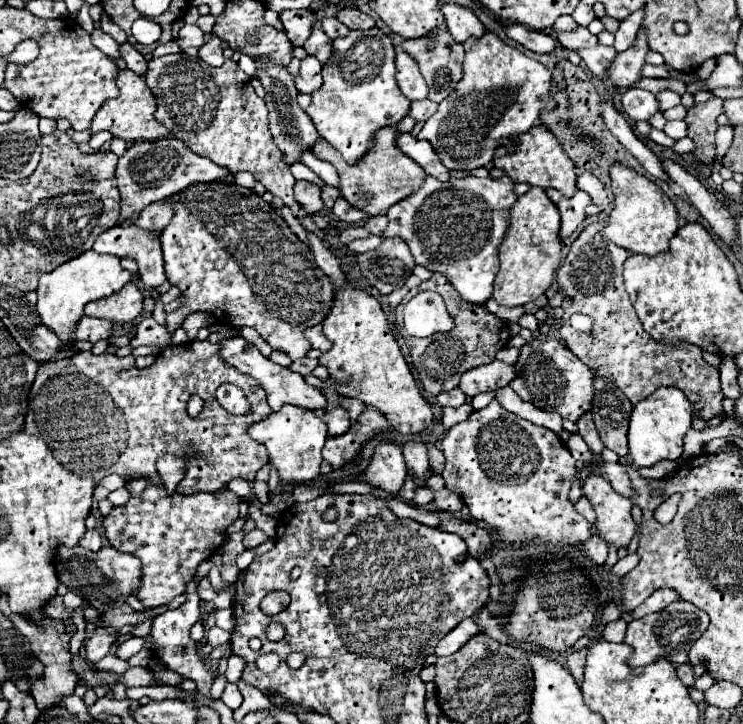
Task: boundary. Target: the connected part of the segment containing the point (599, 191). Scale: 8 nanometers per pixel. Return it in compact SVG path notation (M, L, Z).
M582 171L578 175L578 189L586 191L592 197L592 203L598 205L600 211L608 207L608 197L606 197L606 191L604 191L604 185L598 181L598 177L594 173Z

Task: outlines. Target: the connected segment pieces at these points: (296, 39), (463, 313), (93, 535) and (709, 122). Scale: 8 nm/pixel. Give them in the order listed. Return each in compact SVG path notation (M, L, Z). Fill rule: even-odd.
M298 9L298 11L284 11L280 13L280 21L284 23L284 31L292 45L304 45L308 39L312 25L316 23L316 15L310 9Z
M434 273L428 281L422 281L416 287L416 291L438 291L446 301L450 315L456 321L456 325L450 333L434 335L434 349L432 349L432 339L428 339L428 341L410 339L410 351L414 349L412 363L418 371L418 379L420 379L420 385L424 387L424 391L438 395L442 391L450 391L450 389L458 387L460 375L464 371L490 363L496 357L496 353L508 345L508 341L510 341L508 325L504 321L500 321L494 313L488 313L488 309L484 309L484 305L472 305L472 303L464 301L456 293L454 285L444 275ZM412 345L416 345L416 347L412 347Z
M90 529L86 531L86 535L80 539L80 545L90 549L90 551L98 551L104 543L102 543L102 535L98 533L98 529Z
M710 97L706 103L694 105L684 119L688 123L688 137L696 141L694 155L702 163L714 161L714 131L718 127L716 117L724 111L722 103L720 97Z

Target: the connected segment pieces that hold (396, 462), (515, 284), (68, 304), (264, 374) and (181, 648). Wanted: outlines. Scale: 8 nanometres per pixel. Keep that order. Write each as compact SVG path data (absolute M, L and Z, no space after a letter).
M380 441L374 447L374 457L370 461L370 467L366 469L366 477L362 479L388 493L396 493L400 491L404 477L406 477L406 465L402 449L392 441Z
M530 187L512 207L510 227L498 249L500 271L494 281L494 299L500 305L526 305L536 301L552 285L562 255L560 213L540 187Z
M84 251L80 257L74 257L72 261L66 261L52 273L46 273L40 277L38 283L38 303L36 311L42 319L42 323L52 329L60 341L74 341L70 335L76 321L84 315L84 305L102 297L108 297L112 293L118 293L126 283L132 281L132 273L122 269L120 259L116 255L98 255L94 251Z
M226 337L226 339L222 339L218 345L220 345L220 357L224 357L224 361L228 361L230 365L234 365L240 373L254 377L254 379L264 387L266 397L268 397L268 405L272 407L272 411L278 411L278 409L280 409L282 405L286 405L286 403L298 405L298 407L304 407L304 409L310 409L310 411L314 411L314 409L326 405L326 397L322 395L320 389L308 385L300 373L294 373L294 371L290 371L288 367L276 365L274 361L270 361L268 357L264 357L264 355L262 355L252 343L248 343L244 337Z
M192 577L192 581L188 581L184 595L186 595L186 603L182 603L182 605L176 607L176 609L168 609L168 611L164 611L162 615L156 615L156 617L154 617L152 633L150 633L152 639L154 639L154 643L156 643L154 651L156 651L156 655L166 663L168 669L180 673L184 679L196 681L198 691L204 693L206 697L210 697L210 685L212 685L214 673L212 673L210 667L206 667L206 663L198 657L198 653L196 653L196 643L194 643L194 641L190 639L190 635L188 635L190 627L200 619L200 609L198 609L198 607L200 607L200 597L198 597L198 581L196 581L196 577Z

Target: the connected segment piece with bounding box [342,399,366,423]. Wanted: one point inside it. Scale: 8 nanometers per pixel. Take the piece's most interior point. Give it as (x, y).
(355, 407)

